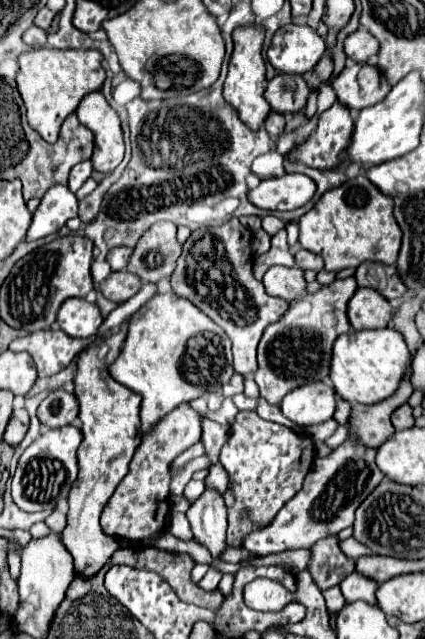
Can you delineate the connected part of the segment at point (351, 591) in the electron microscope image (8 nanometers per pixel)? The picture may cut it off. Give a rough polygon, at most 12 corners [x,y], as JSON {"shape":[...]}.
{"shape":[[350,573],[340,589],[346,603],[376,605],[378,585],[362,573]]}

